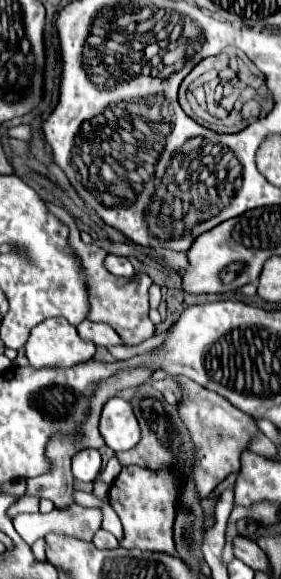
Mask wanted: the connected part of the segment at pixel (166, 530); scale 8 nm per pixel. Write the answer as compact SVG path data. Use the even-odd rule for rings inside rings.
M124 466L118 478L110 488L110 502L124 526L124 538L120 540L122 548L142 548L152 552L176 554L172 540L172 522L176 512L176 488L178 480L174 472L160 470L150 472L148 468Z

